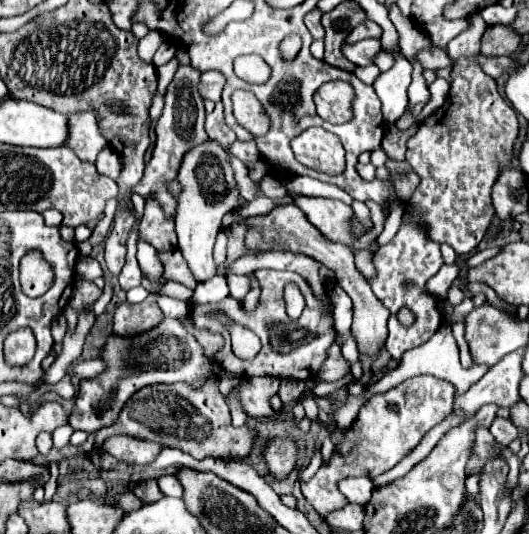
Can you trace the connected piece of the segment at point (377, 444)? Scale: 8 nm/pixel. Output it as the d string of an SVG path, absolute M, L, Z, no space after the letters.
M418 375L398 383L386 393L372 395L368 403L360 409L356 421L346 431L344 441L334 449L334 455L328 465L322 465L318 473L302 485L304 497L312 507L326 517L330 511L340 509L348 499L338 491L338 481L344 477L378 477L384 471L392 469L400 459L404 459L418 441L440 421L446 419L452 411L454 385L446 383L432 375Z

